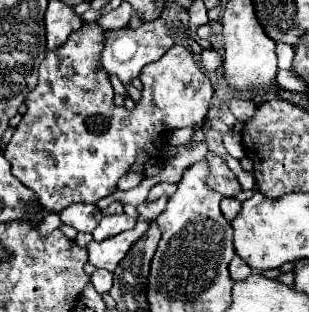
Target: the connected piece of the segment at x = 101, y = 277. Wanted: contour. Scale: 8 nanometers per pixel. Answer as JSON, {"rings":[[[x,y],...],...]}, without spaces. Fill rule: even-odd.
{"rings":[[[95,269],[95,273],[91,275],[91,283],[93,283],[93,287],[97,289],[99,295],[109,293],[109,289],[113,285],[113,273],[107,271],[107,269]]]}

